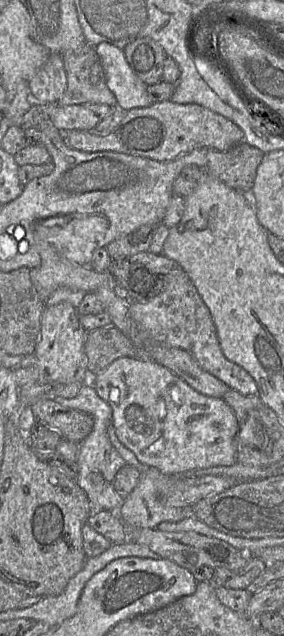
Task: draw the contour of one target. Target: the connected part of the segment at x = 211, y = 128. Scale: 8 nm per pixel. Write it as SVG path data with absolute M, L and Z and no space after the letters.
M171 100L130 109L120 124L105 136L95 131L63 133L66 144L81 152L114 151L156 161L171 161L197 148L226 151L244 140L242 129L224 116L198 104L177 104Z

